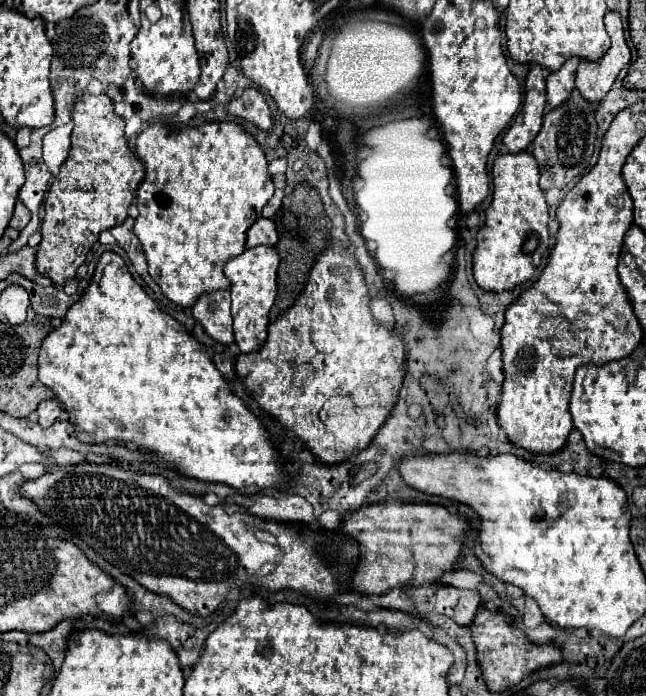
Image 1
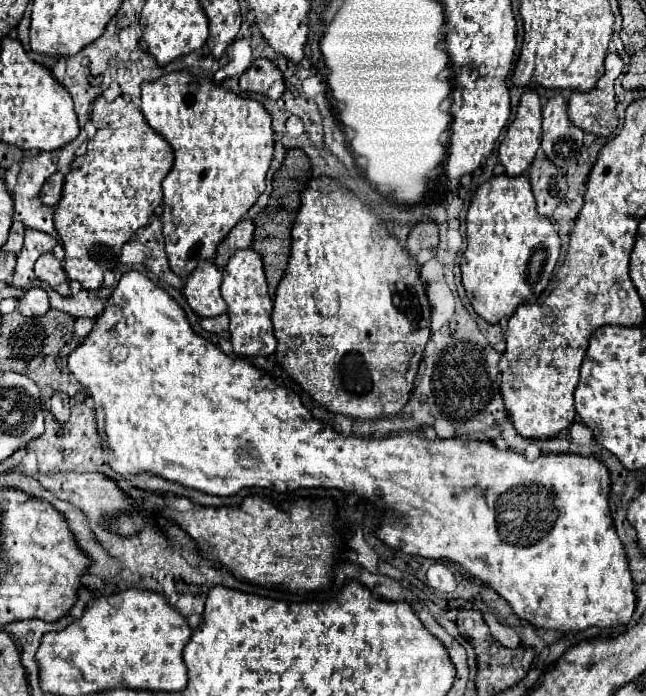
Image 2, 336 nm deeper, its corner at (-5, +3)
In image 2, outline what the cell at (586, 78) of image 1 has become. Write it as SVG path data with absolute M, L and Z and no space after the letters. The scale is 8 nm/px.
M607 52L605 74L601 82L589 92L571 92L569 96L569 118L575 126L595 136L609 136L617 128L615 112L615 90L613 84L623 70L623 58L617 52Z

